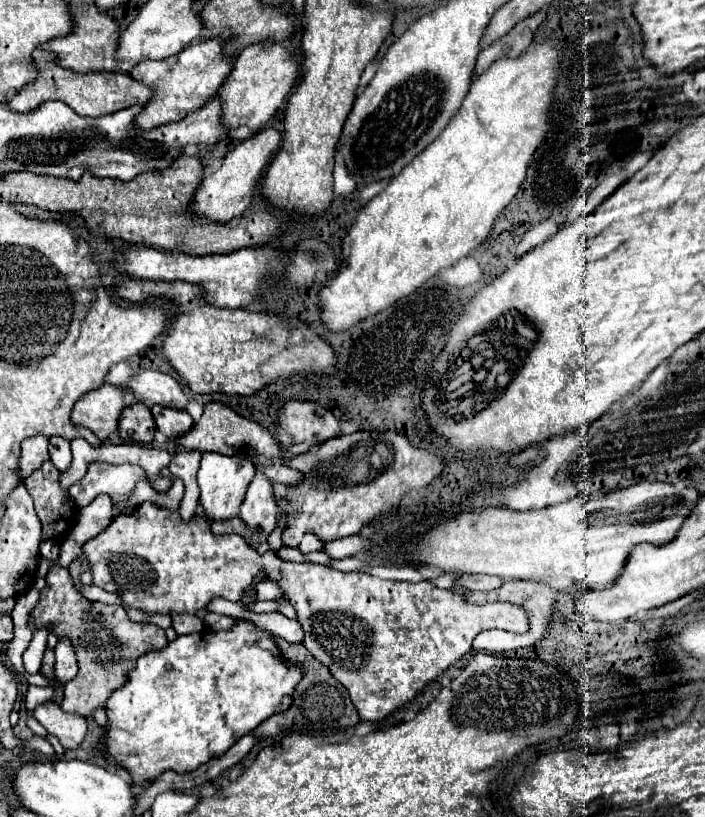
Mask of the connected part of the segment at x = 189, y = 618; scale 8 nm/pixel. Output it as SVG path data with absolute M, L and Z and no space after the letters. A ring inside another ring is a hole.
M172 612L170 618L172 618L172 628L176 630L176 634L192 634L192 632L198 632L198 630L204 628L202 620L196 618L194 614L176 614L176 612Z

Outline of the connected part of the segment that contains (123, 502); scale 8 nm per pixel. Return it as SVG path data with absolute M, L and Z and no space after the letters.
M94 462L88 466L86 476L68 488L68 494L80 508L88 506L98 494L108 494L120 514L132 514L134 506L128 506L128 498L140 480L148 480L140 466Z

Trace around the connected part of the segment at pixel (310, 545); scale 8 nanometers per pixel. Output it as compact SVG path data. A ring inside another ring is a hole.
M306 534L304 540L300 542L298 550L300 550L302 554L308 554L308 552L312 552L312 550L320 550L320 546L322 546L322 542L320 542L314 534Z

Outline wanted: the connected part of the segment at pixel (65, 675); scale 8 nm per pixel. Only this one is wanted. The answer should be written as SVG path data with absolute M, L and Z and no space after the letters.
M58 638L54 652L56 652L56 664L54 664L56 682L64 686L66 682L76 678L76 674L78 674L78 662L76 662L74 646L68 638Z

